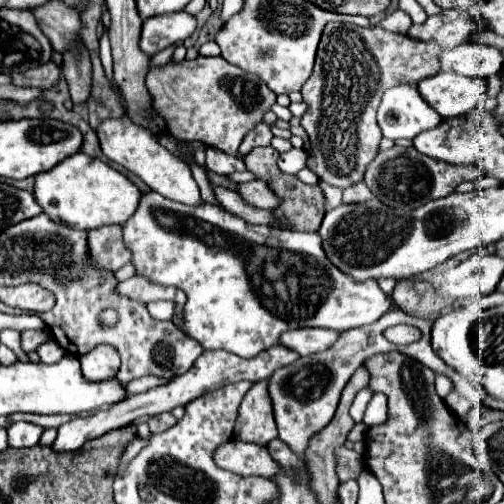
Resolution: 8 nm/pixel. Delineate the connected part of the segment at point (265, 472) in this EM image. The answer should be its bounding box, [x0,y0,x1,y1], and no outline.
[213,440,279,478]

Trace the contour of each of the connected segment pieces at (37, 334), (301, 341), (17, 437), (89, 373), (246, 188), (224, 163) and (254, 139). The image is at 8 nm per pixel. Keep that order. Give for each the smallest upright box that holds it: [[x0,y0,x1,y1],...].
[[21,330,53,352],[279,328,339,356],[7,422,43,448],[81,346,119,382],[237,180,279,210],[207,148,245,174],[239,124,273,156]]

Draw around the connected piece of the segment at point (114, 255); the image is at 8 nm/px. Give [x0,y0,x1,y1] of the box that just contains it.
[89,226,131,270]

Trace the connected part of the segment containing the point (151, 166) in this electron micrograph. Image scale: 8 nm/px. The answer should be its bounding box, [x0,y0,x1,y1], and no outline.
[97,114,201,206]

